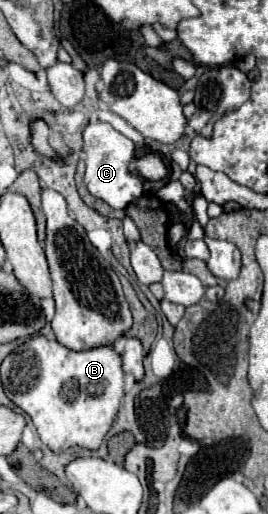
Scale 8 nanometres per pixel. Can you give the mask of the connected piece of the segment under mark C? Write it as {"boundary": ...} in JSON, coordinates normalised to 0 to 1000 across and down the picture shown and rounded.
{"boundary":[[[340,237],[310,253],[310,300],[317,300],[317,362],[332,374],[399,393],[429,409],[466,409],[504,385],[534,381],[534,354],[481,339],[474,323],[504,300],[504,276],[466,268],[422,245],[392,237]]]}

